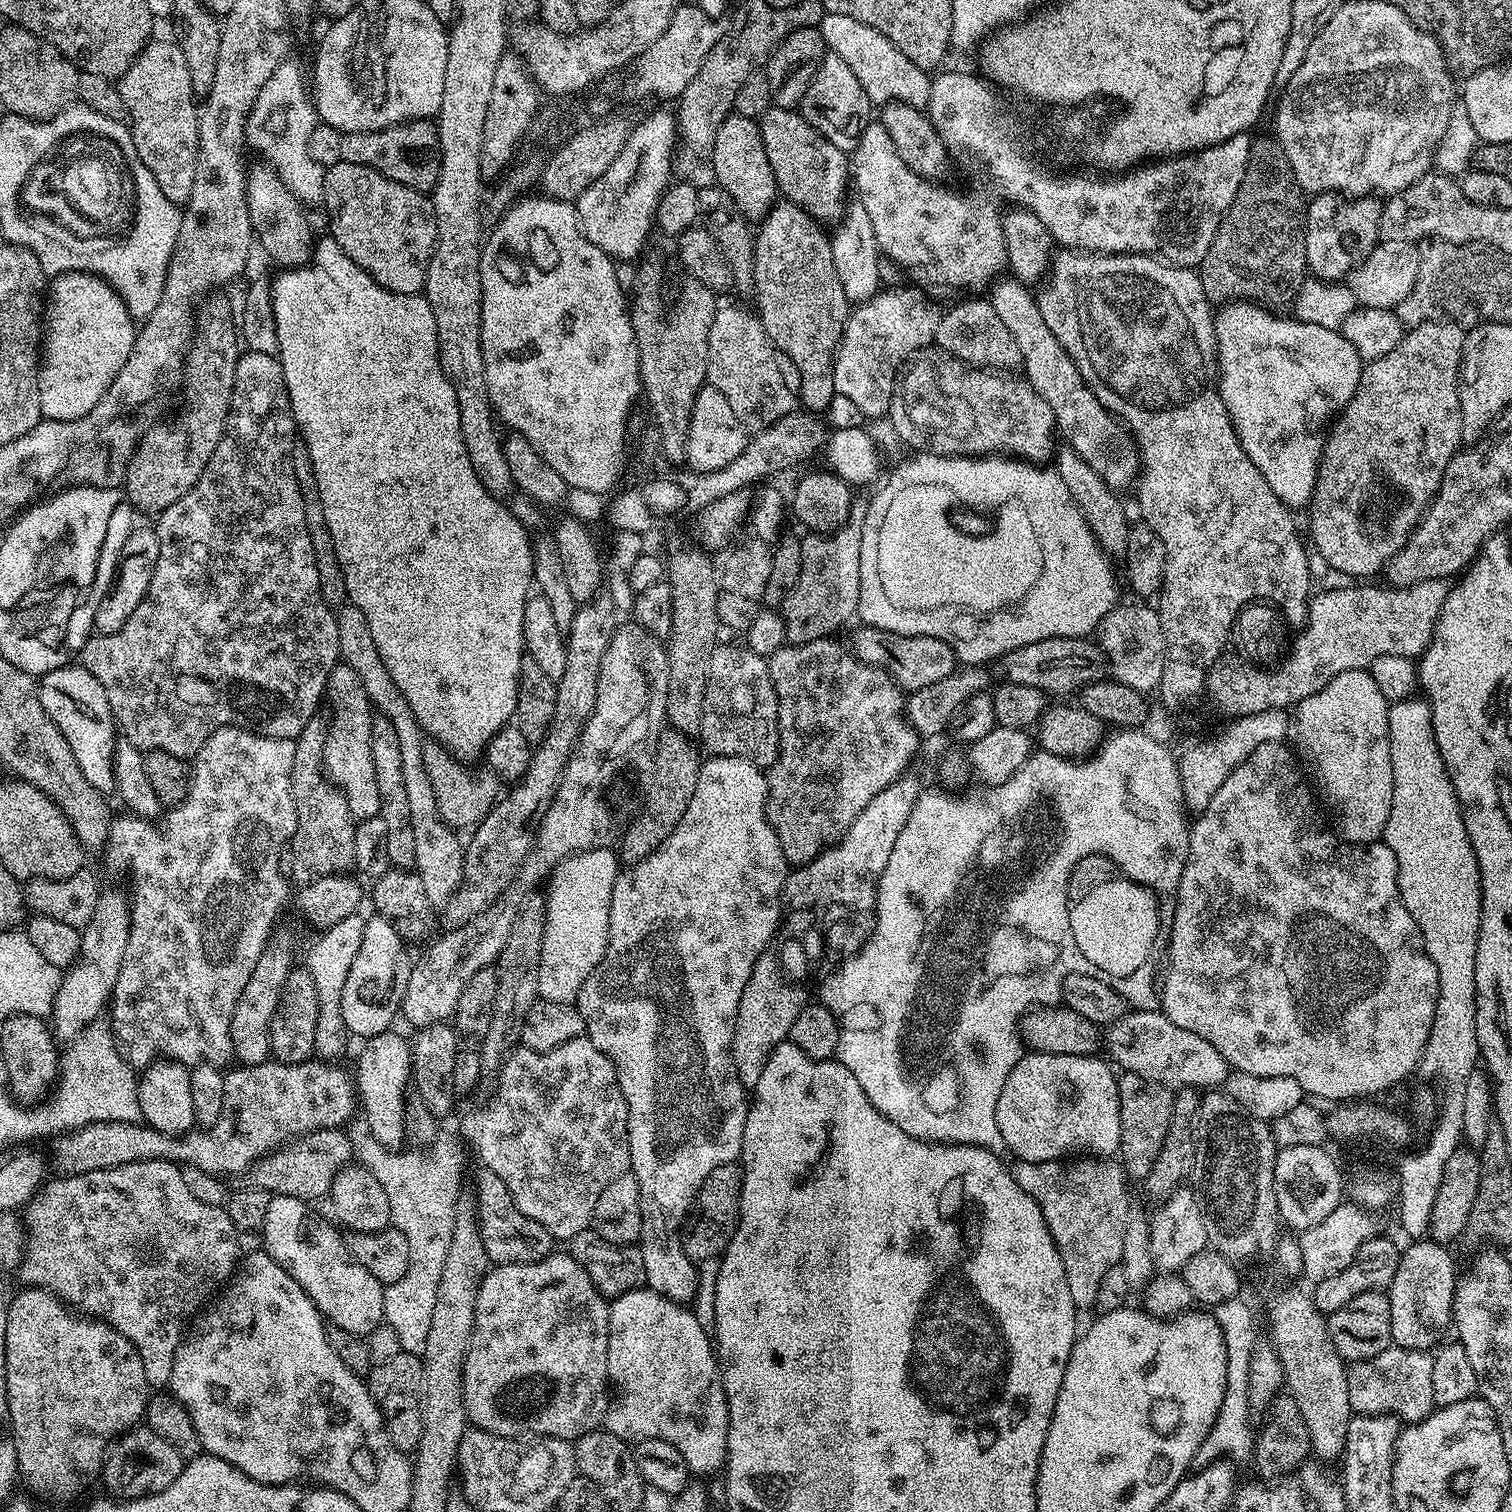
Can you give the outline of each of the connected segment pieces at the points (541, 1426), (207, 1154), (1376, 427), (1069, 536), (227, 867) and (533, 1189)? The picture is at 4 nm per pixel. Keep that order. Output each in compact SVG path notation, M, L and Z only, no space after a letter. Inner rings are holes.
M553 1250L541 1260L531 1260L525 1264L497 1264L489 1267L488 1273L482 1278L482 1286L478 1290L478 1302L474 1310L474 1330L470 1338L470 1346L466 1354L466 1362L464 1363L464 1409L468 1415L468 1423L473 1428L481 1428L490 1434L498 1434L499 1436L511 1436L513 1438L523 1437L523 1432L533 1432L531 1435L536 1438L547 1438L549 1440L566 1440L575 1442L580 1437L597 1431L603 1425L605 1416L608 1415L608 1405L610 1403L610 1385L608 1383L608 1309L609 1301L601 1292L596 1289L594 1282L590 1282L590 1274L586 1274L586 1270L571 1256L567 1251Z
M269 1058L264 1064L258 1066L250 1066L249 1068L243 1066L236 1066L236 1069L231 1073L230 1071L224 1077L224 1109L222 1110L222 1118L218 1118L218 1122L212 1128L205 1128L203 1130L193 1130L184 1136L167 1136L158 1130L148 1127L143 1122L127 1123L124 1121L102 1121L87 1124L84 1128L75 1129L67 1134L61 1134L55 1137L54 1144L60 1147L60 1172L70 1176L81 1176L83 1172L93 1172L94 1170L106 1170L114 1166L122 1166L123 1164L133 1164L135 1160L171 1160L181 1166L186 1164L193 1164L198 1166L198 1170L206 1170L210 1174L219 1176L221 1178L229 1178L228 1176L239 1177L241 1174L248 1171L253 1164L258 1163L264 1156L269 1156L270 1153L275 1152L277 1148L289 1143L293 1138L308 1135L309 1132L317 1132L320 1128L339 1128L343 1129L345 1125L353 1119L354 1114L358 1108L358 1095L354 1089L354 1080L344 1068L339 1068L339 1063L325 1062L319 1058L313 1058L306 1062L298 1062L297 1064L282 1064L279 1060Z
M1425 320L1409 327L1390 354L1365 363L1348 405L1335 417L1324 441L1308 524L1320 556L1344 576L1383 573L1406 546L1424 511L1436 497L1446 466L1462 447L1460 359L1465 329L1451 320Z
M931 454L913 455L913 460L900 464L875 489L877 490L868 500L866 522L862 525L862 558L860 559L860 601L858 616L867 627L881 628L894 634L907 636L929 636L946 642L954 650L957 661L964 666L984 666L987 660L995 661L998 654L1012 652L1016 648L1026 646L1030 642L1042 642L1042 638L1051 636L1083 636L1091 637L1099 629L1101 622L1117 607L1121 599L1116 589L1116 572L1112 569L1113 561L1109 554L1091 532L1086 518L1076 505L1062 478L1055 467L1041 466L1019 458L1009 458L1003 454L985 454L983 456L968 456L968 474L956 478L956 474L948 474L946 456ZM970 510L984 511L998 518L996 535L993 539L974 537L968 533L968 513Z
M231 727L214 730L200 753L191 761L188 793L180 804L169 807L162 818L157 820L145 820L141 816L123 814L124 816L117 815L112 821L108 831L106 856L116 864L124 864L128 860L128 872L132 875L132 892L130 891L132 917L130 936L126 938L126 954L122 954L122 970L118 970L118 982L114 982L112 991L110 1025L122 1060L133 1070L149 1068L161 1058L185 1066L201 1064L224 1066L227 1060L233 1059L230 1018L234 1018L234 1006L238 1006L238 997L242 995L246 982L250 982L254 966L258 966L258 958L277 923L276 915L279 914L280 907L288 896L289 881L286 879L285 869L284 872L280 869L280 863L283 860L285 863L286 849L292 835L296 833L296 807L290 782L290 770L294 770L295 745L295 740L270 738L260 732L251 732L248 728Z
M582 1035L549 1052L535 1052L523 1046L517 1046L509 1052L504 1063L495 1073L494 1079L496 1079L496 1089L493 1090L492 1097L480 1109L472 1108L465 1114L465 1137L463 1136L463 1139L476 1147L476 1152L480 1155L479 1163L483 1167L494 1170L494 1174L498 1174L498 1178L502 1178L518 1211L526 1214L526 1218L538 1222L538 1226L546 1229L557 1241L570 1241L574 1238L574 1234L586 1230L591 1225L594 1206L597 1204L599 1196L602 1195L602 1190L606 1190L606 1186L610 1186L610 1182L614 1182L614 1178L618 1178L630 1168L628 1107L626 1098L618 1086L618 1074L610 1062L610 1058L606 1058L606 1054L602 1054L602 1050L598 1050L598 1046L594 1046L594 1042L590 1042L587 1035Z

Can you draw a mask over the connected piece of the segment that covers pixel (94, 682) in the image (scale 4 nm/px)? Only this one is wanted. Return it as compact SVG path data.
M67 664L53 672L44 673L39 677L38 687L42 710L50 714L58 730L62 731L86 780L99 792L113 793L116 787L114 748L118 725L113 718L102 684L83 665Z

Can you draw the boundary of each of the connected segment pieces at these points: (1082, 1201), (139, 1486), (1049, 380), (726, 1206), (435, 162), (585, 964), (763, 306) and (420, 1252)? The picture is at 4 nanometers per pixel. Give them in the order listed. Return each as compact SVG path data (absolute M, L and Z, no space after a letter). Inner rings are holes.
M1072 1158L1067 1163L1059 1160L1021 1160L1011 1165L1010 1171L1014 1182L1018 1182L1018 1186L1022 1186L1022 1190L1026 1190L1030 1198L1034 1198L1034 1202L1038 1202L1042 1218L1046 1218L1046 1226L1054 1238L1056 1249L1062 1258L1062 1266L1066 1270L1066 1283L1070 1285L1070 1298L1074 1298L1074 1306L1077 1310L1091 1309L1098 1298L1102 1278L1106 1278L1106 1274L1117 1267L1123 1258L1123 1243L1130 1215L1130 1180L1124 1171L1124 1165L1112 1158Z
M137 1426L112 1441L104 1457L102 1481L108 1487L109 1497L121 1502L137 1500L166 1490L166 1486L170 1486L170 1482L182 1474L185 1463L182 1454L178 1454L178 1450L174 1450L166 1438L158 1438L158 1434L147 1426Z
M1015 278L1004 279L999 279L991 285L992 292L988 294L988 301L1005 323L1006 330L1014 334L1025 379L1049 402L1057 429L1061 437L1066 438L1065 443L1111 488L1130 488L1140 474L1139 455L1131 435L1122 432L1116 418L1098 402L1081 372L1074 366L1073 360L1066 354L1066 350L1062 349L1054 334L1051 334L1050 328L1042 319L1041 311L1037 308L1033 291Z
M739 1163L718 1166L706 1177L706 1182L698 1190L691 1210L682 1225L682 1243L684 1253L693 1262L712 1262L728 1247L736 1232L736 1224L740 1221L740 1190L742 1188L743 1171Z
M431 119L407 120L404 124L391 124L382 130L362 130L361 132L346 132L339 137L339 159L354 162L358 166L370 166L378 170L386 178L398 182L402 186L410 186L425 194L431 193L432 187L438 182L440 173L440 133L437 125Z
M612 848L575 852L552 871L546 889L546 934L542 966L538 966L538 997L575 1004L586 978L602 962L610 934L610 898L622 864Z
M783 198L777 199L769 212L759 221L754 232L754 305L766 334L794 362L800 379L800 404L813 414L827 413L830 398L836 396L832 363L844 324L848 321L850 302L838 282L834 270L834 254L829 233L823 232L821 221L806 210Z
M363 1118L355 1119L349 1125L347 1134L351 1140L353 1157L377 1178L389 1199L391 1227L401 1230L409 1243L410 1259L406 1274L384 1289L385 1323L398 1334L401 1351L423 1355L431 1315L434 1314L435 1299L438 1296L438 1285L442 1278L443 1263L446 1262L447 1251L450 1250L456 1203L461 1195L463 1143L458 1138L457 1141L442 1134L424 1151L395 1152L383 1147L374 1138L369 1124Z

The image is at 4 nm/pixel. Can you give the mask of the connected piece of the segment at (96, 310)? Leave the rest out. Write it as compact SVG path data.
M64 272L48 286L39 380L40 413L47 420L84 417L122 370L136 340L136 324L111 285L86 272Z

